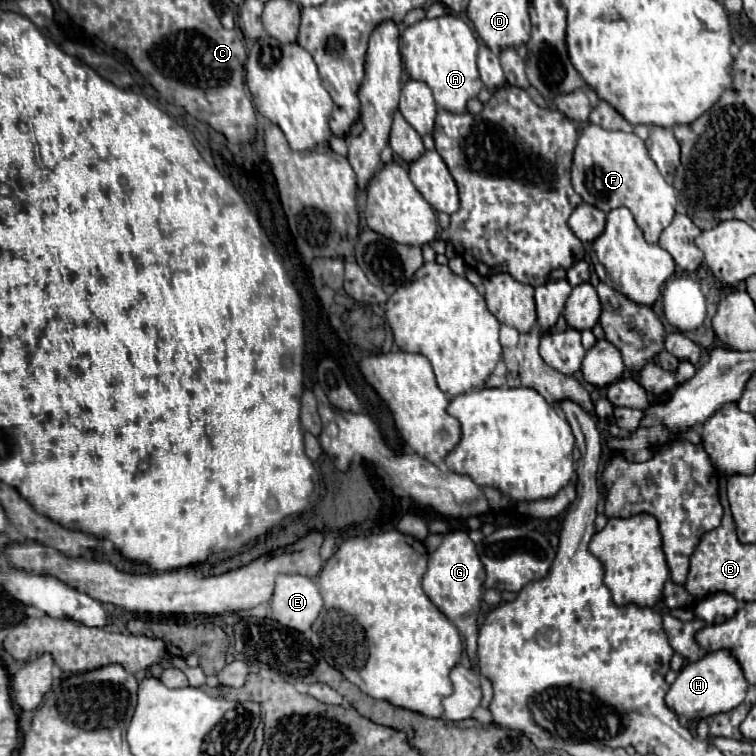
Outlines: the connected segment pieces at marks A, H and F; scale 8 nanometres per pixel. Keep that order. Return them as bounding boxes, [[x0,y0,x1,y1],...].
[[401,14,483,114],[665,650,751,720],[571,124,677,244]]

